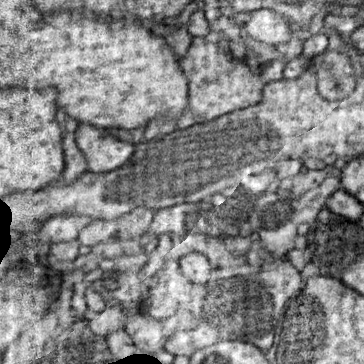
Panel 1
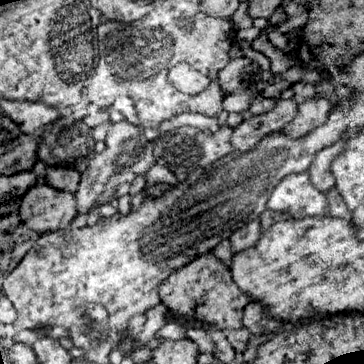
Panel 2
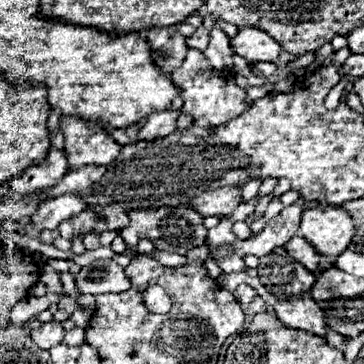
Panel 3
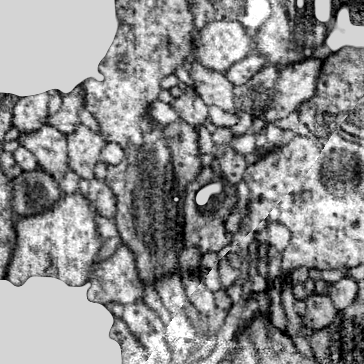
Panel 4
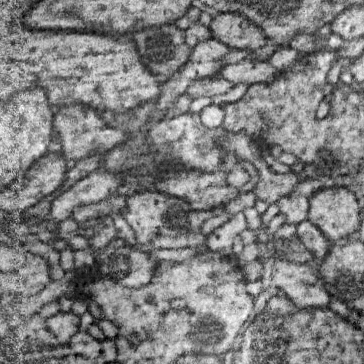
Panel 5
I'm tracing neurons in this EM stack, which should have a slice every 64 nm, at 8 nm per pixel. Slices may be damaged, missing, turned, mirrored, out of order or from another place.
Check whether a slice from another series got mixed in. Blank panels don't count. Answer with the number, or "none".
none

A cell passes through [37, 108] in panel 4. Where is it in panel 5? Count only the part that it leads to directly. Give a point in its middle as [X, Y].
[233, 30]

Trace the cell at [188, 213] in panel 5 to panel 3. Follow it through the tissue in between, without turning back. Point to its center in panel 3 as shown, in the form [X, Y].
[180, 229]

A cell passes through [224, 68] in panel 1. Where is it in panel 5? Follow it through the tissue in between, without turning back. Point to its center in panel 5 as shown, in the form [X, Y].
[213, 86]

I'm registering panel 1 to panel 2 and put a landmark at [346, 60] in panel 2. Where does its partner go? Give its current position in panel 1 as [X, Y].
[18, 266]

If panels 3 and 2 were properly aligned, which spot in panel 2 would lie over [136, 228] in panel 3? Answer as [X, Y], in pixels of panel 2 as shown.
[223, 138]

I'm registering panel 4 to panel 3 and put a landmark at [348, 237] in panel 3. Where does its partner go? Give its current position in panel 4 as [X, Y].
[229, 24]

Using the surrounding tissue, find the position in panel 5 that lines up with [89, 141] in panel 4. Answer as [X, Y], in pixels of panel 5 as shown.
[220, 92]

